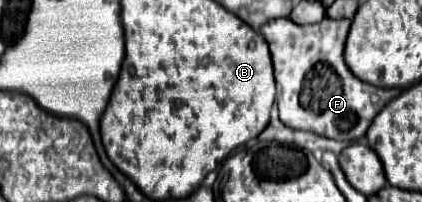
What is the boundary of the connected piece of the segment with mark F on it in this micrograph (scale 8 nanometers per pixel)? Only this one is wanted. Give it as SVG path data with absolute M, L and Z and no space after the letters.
M277 18L261 26L259 32L273 58L275 80L281 86L281 98L277 102L279 118L287 128L313 132L339 142L359 140L365 136L379 110L401 92L397 88L369 86L351 74L343 60L349 26L351 20L331 18L323 18L311 26L293 24L289 18Z

